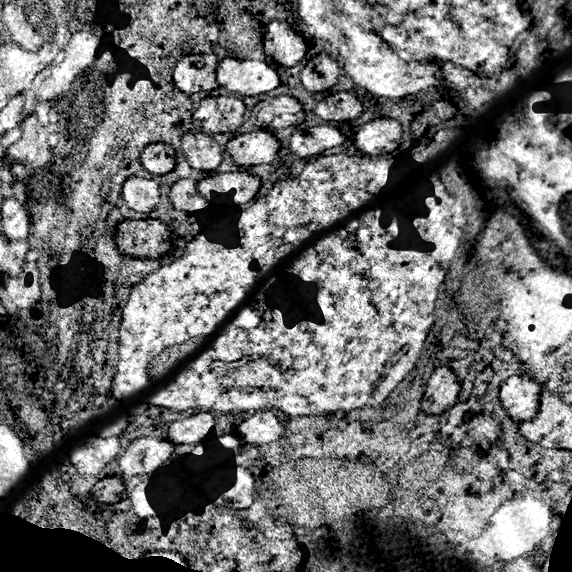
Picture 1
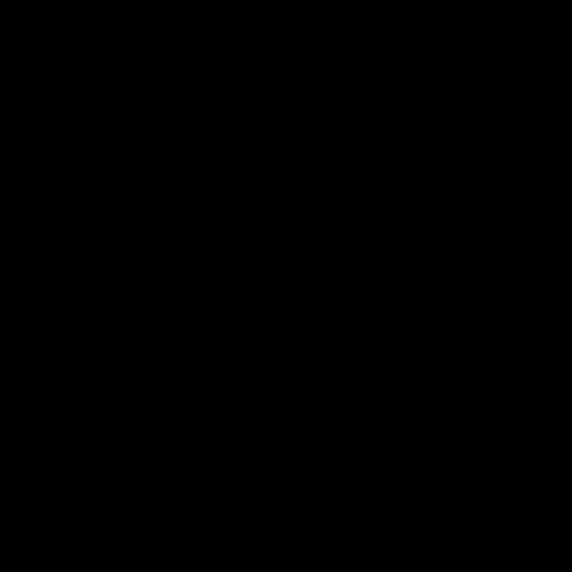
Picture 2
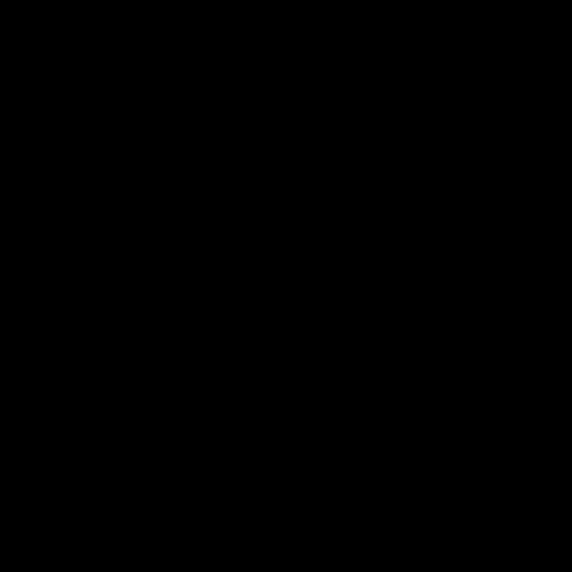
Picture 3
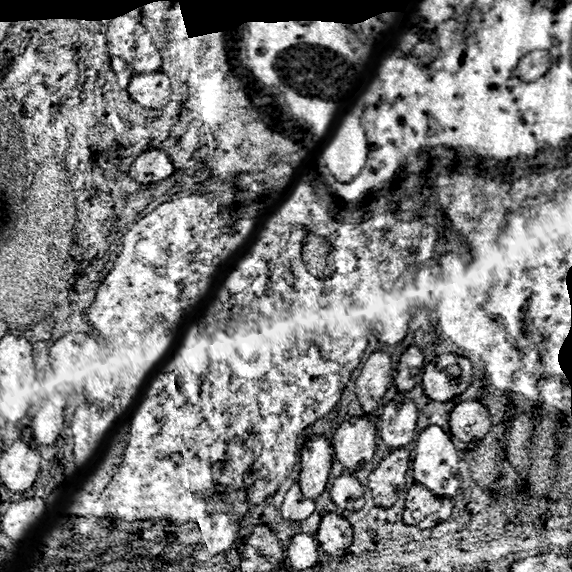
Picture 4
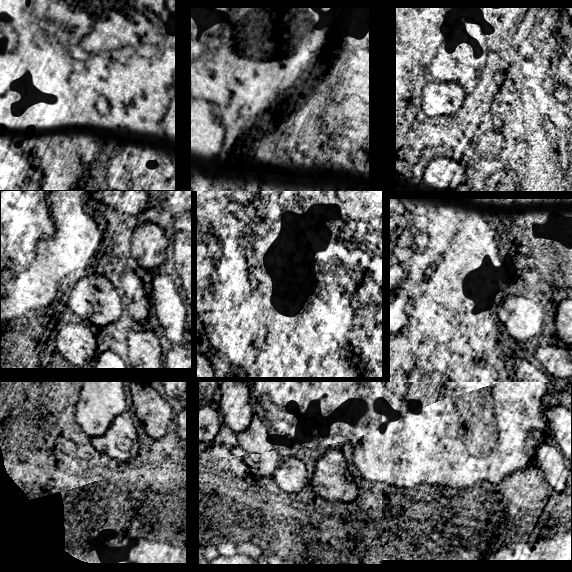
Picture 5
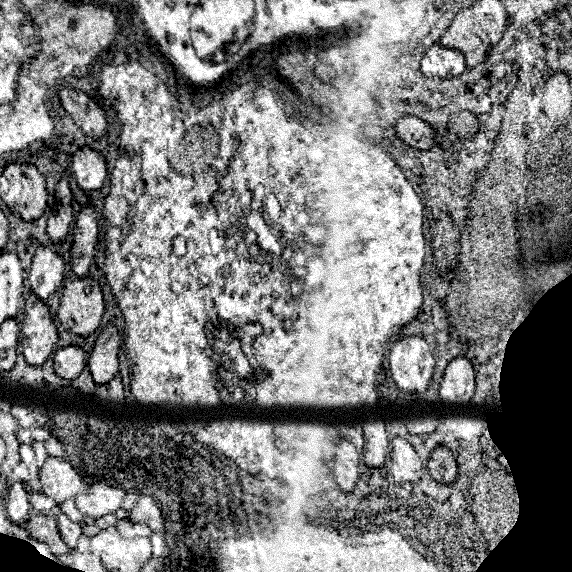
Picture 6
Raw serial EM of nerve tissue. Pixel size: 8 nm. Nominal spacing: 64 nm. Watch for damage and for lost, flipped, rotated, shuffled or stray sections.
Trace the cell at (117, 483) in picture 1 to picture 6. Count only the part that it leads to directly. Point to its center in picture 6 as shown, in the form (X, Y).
(442, 465)

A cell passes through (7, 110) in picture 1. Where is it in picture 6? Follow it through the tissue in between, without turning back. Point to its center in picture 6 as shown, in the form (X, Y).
(18, 508)

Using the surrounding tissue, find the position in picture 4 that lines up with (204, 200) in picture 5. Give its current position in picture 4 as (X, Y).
(363, 283)

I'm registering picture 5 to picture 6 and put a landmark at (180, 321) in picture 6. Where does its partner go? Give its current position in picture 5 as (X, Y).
(290, 351)

